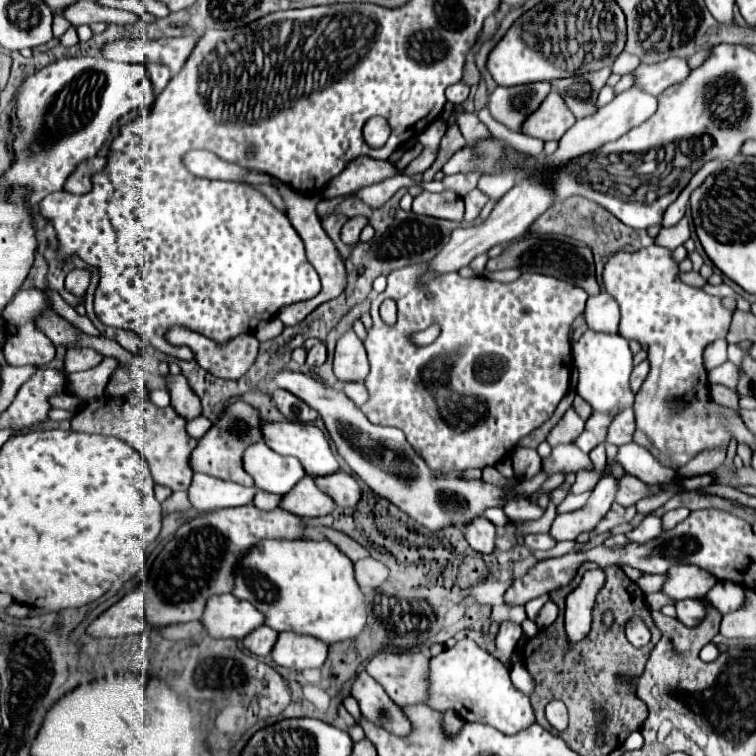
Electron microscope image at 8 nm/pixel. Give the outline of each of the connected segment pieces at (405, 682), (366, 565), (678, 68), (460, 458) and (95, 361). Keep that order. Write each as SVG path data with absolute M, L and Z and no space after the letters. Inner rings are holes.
M380 652L376 654L368 666L366 672L386 690L390 698L394 698L396 704L422 704L428 694L428 656L420 652Z
M362 558L354 562L354 578L362 590L376 588L388 578L388 568L374 558Z
M668 58L658 64L640 64L634 70L634 86L646 94L658 96L668 86L682 82L690 74L684 58Z
M422 262L422 264L406 266L402 270L394 270L388 276L386 290L372 300L370 314L372 314L374 326L368 332L368 338L364 342L366 352L368 352L368 360L370 360L370 374L368 374L364 384L370 390L370 400L360 410L366 414L366 418L372 424L396 426L396 428L404 430L408 442L414 446L414 450L418 450L418 454L422 454L422 458L426 460L426 464L432 470L460 470L460 472L464 472L464 470L470 470L470 468L480 468L482 470L486 466L496 466L496 462L502 460L516 446L516 442L520 438L528 436L532 430L542 426L554 414L558 402L566 396L568 386L570 386L570 340L568 340L568 330L570 330L574 318L584 312L584 304L586 304L588 294L582 288L578 288L578 286L570 286L570 282L562 282L558 278L544 276L544 274L522 274L516 282L502 284L502 282L496 282L496 280L488 280L484 276L462 278L456 272L452 272L452 274L434 278L434 282L430 282L428 285L421 285L419 284L420 276L427 269L428 264ZM384 298L392 298L396 302L396 306L398 306L398 322L394 326L384 324L380 314L378 314L378 308L384 302ZM432 324L440 326L440 336L436 338L436 342L432 342L430 346L424 346L424 348L416 348L416 346L412 346L408 342L408 336L412 332L426 330Z
M68 348L66 350L66 360L64 360L64 370L68 374L80 372L80 370L90 370L102 362L102 354L96 352L94 348Z

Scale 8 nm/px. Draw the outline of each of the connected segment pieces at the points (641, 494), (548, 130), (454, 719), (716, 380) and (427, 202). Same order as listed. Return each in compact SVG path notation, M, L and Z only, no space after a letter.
M622 476L618 480L618 492L616 492L616 502L622 506L632 506L640 498L650 498L660 494L658 490L650 490L644 482L640 482L634 476Z
M552 90L540 104L540 108L522 122L520 132L532 138L540 138L544 142L560 140L564 132L574 126L574 122L576 118L564 104L562 96L556 90Z
M444 712L444 728L446 728L446 732L458 732L460 730L460 726L464 724L464 720L456 714L456 712Z
M724 362L722 366L718 366L718 368L714 368L714 370L708 372L710 384L722 384L722 386L734 390L734 392L736 392L738 376L740 376L740 372L738 372L738 368L732 362Z
M420 192L414 198L412 212L422 214L422 216L434 216L434 218L462 222L462 218L464 218L464 202L454 192L440 192L440 194Z

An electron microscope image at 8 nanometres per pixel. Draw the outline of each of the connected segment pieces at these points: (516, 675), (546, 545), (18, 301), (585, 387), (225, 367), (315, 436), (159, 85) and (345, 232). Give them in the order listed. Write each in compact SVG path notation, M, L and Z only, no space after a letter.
M522 662L514 664L514 668L510 670L510 676L512 676L512 684L518 690L522 690L524 694L530 694L530 690L532 690L532 678L530 678L530 674L526 674L526 668L522 666Z
M528 534L524 538L524 544L530 550L550 550L556 546L556 540L550 534Z
M30 288L30 290L20 290L14 296L14 300L6 306L6 310L2 312L2 318L6 320L6 344L2 346L2 354L10 366L26 366L26 364L42 366L42 364L52 362L56 354L54 344L34 326L34 318L48 306L50 304L48 304L44 290Z
M586 330L582 338L576 344L572 344L572 360L578 370L576 392L594 410L618 414L626 406L634 404L634 396L630 394L630 374L634 366L626 338L622 338L620 334L602 334L602 332Z
M172 326L166 340L174 346L188 346L196 354L196 362L218 378L238 380L256 362L256 354L240 352L240 336L230 340L226 346L216 346L216 342L210 342L194 330L190 332L182 326Z
M268 422L262 424L262 438L274 452L298 458L308 476L326 476L338 470L328 440L314 424Z
M146 64L146 68L148 68L150 80L152 80L154 94L158 96L158 94L164 90L164 86L170 82L172 74L170 74L170 70L168 70L166 66L162 66L162 64Z
M354 216L354 218L350 218L350 220L344 224L344 228L342 228L342 242L354 246L354 244L358 242L358 236L360 236L362 228L364 228L366 224L368 224L368 218L366 218L366 216Z

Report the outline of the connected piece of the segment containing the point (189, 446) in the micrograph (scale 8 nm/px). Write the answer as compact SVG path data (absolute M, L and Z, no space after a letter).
M144 392L142 398L128 394L122 398L104 396L100 400L92 400L86 404L86 408L74 414L70 426L74 432L102 434L102 436L114 436L118 440L124 440L126 444L136 448L142 454L142 458L148 462L156 484L168 486L172 490L188 490L194 474L190 468L190 454L196 448L198 440L194 440L186 432L186 420L180 414L176 414L172 406L166 408L152 406L148 392Z

